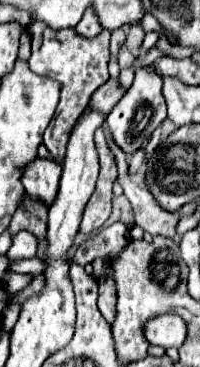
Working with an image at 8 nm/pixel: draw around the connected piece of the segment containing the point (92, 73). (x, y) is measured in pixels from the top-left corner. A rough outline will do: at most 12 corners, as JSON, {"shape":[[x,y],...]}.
{"shape":[[34,20],[29,67],[61,83],[43,135],[61,161],[75,117],[107,83],[109,37]]}

